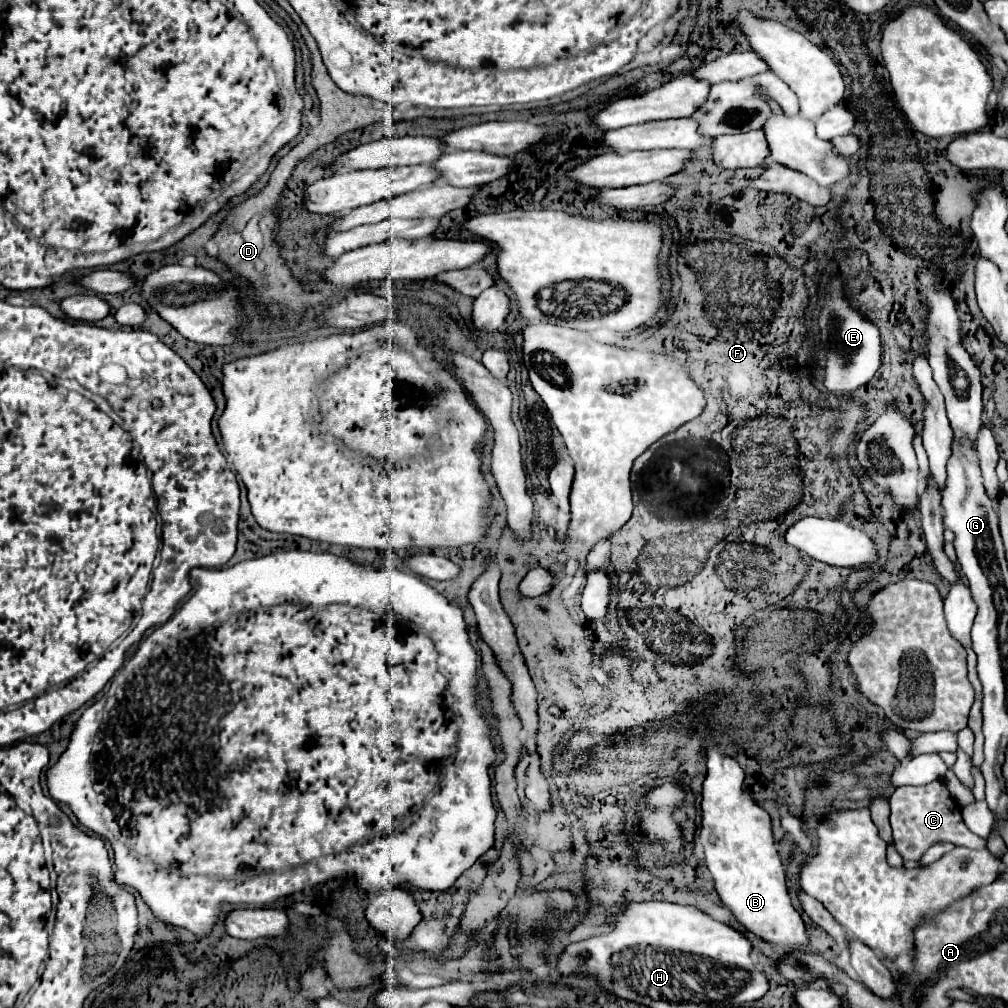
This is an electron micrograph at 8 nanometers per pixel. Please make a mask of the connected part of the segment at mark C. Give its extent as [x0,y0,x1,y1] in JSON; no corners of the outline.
[891,780,985,862]

